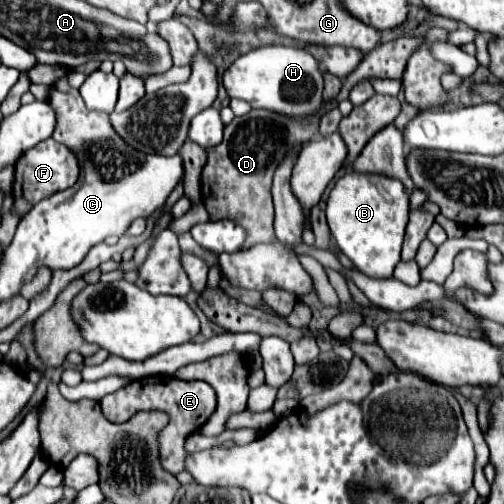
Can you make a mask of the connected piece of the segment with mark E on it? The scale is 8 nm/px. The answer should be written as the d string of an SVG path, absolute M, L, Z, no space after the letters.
M144 377L136 379L134 383L128 383L124 389L106 395L102 401L102 411L106 419L114 423L123 423L123 417L132 417L138 411L166 411L170 415L170 423L160 431L160 459L162 467L172 471L174 475L184 471L184 461L186 461L186 449L184 443L194 433L200 429L210 415L216 409L216 393L206 381L180 381L174 377Z

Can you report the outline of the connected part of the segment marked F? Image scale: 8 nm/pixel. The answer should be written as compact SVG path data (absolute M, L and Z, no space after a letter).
M46 139L38 145L34 145L30 151L26 151L16 161L16 179L14 179L14 211L20 215L28 213L30 207L34 207L40 199L54 195L56 191L68 189L78 179L78 163L74 153L66 149L64 145L56 143L54 139Z

